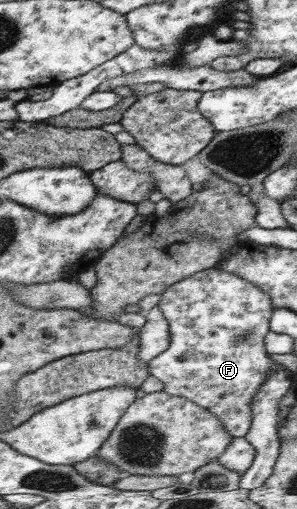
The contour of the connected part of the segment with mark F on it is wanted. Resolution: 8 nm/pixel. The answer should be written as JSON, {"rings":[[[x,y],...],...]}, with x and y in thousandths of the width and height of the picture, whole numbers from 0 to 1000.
{"rings":[[[734,523],[606,548],[539,580],[529,599],[569,639],[572,680],[498,713],[505,735],[552,754],[552,768],[663,790],[724,811],[774,855],[822,859],[852,833],[852,784],[923,725],[892,682],[892,660],[912,652],[909,631],[929,609],[919,583],[798,536]]]}

